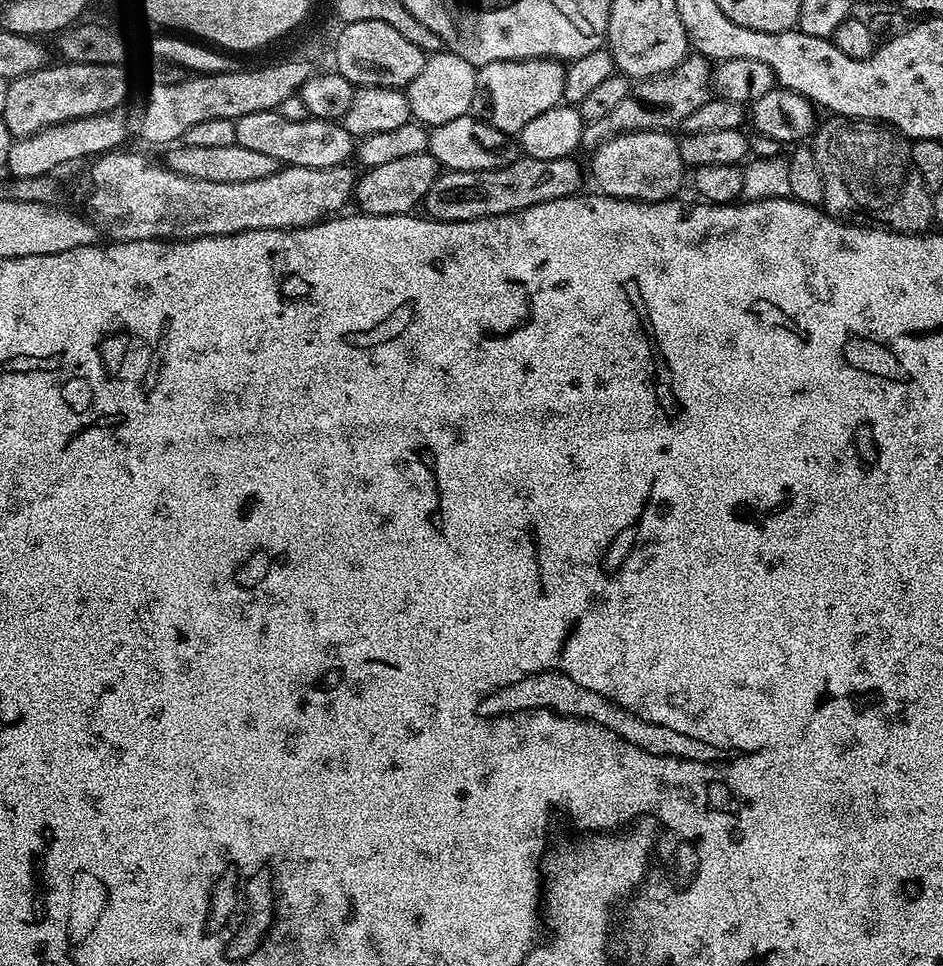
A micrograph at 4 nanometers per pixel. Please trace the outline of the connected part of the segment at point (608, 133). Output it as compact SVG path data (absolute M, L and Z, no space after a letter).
M689 54L673 72L654 76L651 80L639 81L629 91L628 97L612 113L606 114L606 118L589 120L585 123L580 148L584 150L586 148L588 148L587 150L595 150L610 138L614 138L623 132L659 132L662 126L672 126L668 124L676 124L676 126L683 125L684 120L690 118L690 114L694 114L694 110L698 110L698 106L702 106L710 99L710 93L712 92L712 69L713 65L705 60L703 56Z

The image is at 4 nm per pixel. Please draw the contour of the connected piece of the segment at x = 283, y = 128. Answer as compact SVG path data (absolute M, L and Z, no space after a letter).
M276 110L271 112L255 112L246 114L236 121L236 143L247 149L253 149L258 153L265 153L269 157L276 158L282 166L310 166L311 168L333 168L339 164L347 165L348 159L353 159L358 147L357 137L351 136L343 123L334 120L308 119L304 122L290 122L282 118Z

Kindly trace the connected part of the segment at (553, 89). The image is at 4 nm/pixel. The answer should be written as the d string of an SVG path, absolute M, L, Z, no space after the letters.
M503 60L479 65L471 115L506 134L519 134L528 122L564 100L567 71L558 60Z

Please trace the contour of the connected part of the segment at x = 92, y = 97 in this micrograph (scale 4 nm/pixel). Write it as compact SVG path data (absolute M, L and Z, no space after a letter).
M71 62L53 63L34 70L25 76L19 76L11 81L4 92L4 112L2 118L6 122L9 132L13 137L29 136L40 128L46 128L50 124L61 124L64 120L73 120L83 116L93 116L109 112L121 107L129 99L128 76L119 64L73 64Z

